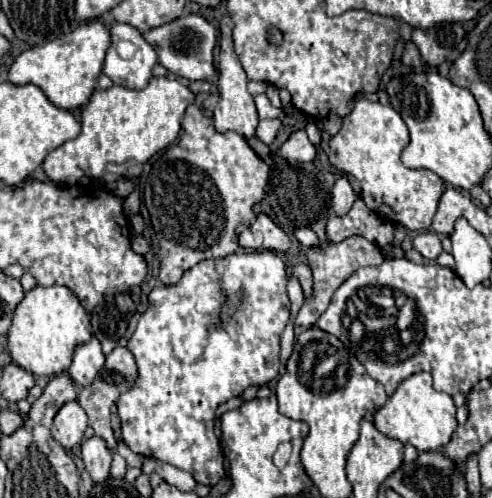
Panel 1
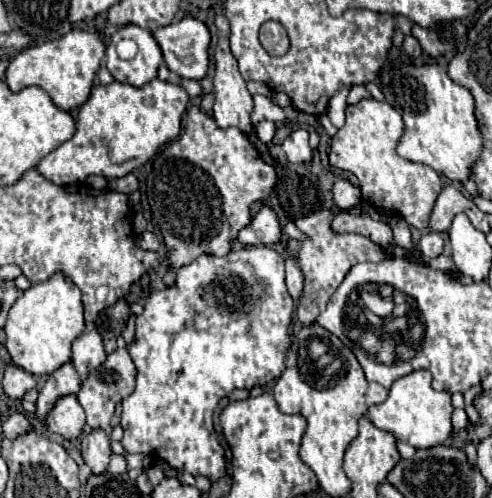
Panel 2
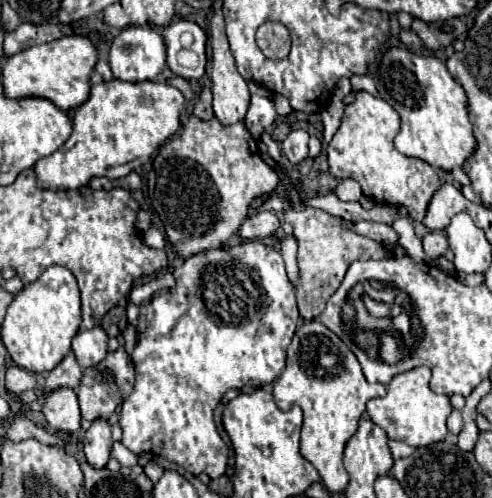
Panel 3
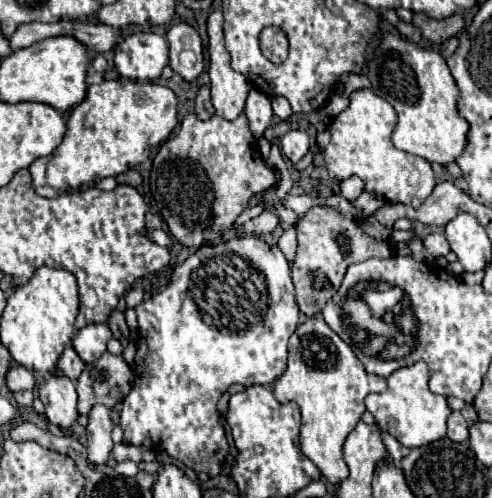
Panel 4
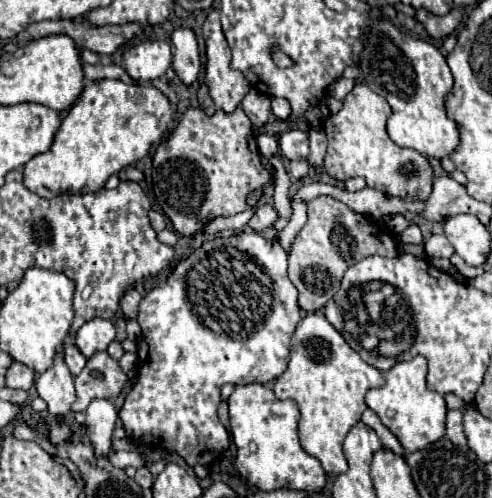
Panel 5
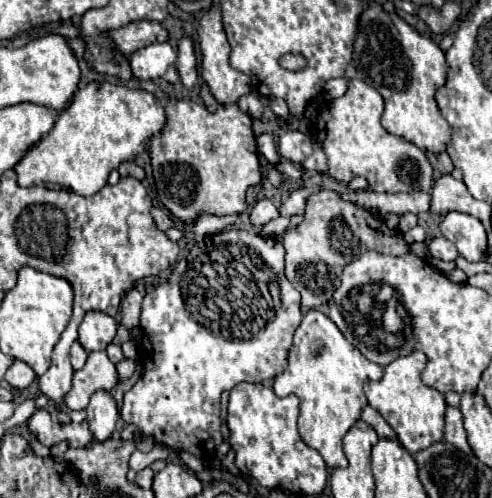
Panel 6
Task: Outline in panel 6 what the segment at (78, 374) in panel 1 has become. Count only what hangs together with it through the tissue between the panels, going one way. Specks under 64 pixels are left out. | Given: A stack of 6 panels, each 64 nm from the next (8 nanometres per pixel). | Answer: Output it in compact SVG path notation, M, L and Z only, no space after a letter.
M90 310L86 312L80 328L78 328L78 342L88 350L106 350L106 346L112 342L112 338L116 336L116 320L112 316L108 316L106 312L100 310Z

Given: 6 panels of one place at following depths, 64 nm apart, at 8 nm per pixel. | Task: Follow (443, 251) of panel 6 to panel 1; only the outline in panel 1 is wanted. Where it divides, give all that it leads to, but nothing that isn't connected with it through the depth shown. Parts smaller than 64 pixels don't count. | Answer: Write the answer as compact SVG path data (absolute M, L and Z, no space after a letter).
M422 232L414 238L412 246L424 256L424 258L438 258L442 252L442 242L434 232Z

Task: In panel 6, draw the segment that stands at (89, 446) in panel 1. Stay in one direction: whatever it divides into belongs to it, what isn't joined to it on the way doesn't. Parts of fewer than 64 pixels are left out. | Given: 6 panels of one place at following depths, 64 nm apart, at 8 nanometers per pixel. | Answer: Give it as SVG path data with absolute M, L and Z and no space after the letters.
M94 392L92 400L86 408L88 424L96 440L106 440L114 432L118 420L118 408L110 392Z

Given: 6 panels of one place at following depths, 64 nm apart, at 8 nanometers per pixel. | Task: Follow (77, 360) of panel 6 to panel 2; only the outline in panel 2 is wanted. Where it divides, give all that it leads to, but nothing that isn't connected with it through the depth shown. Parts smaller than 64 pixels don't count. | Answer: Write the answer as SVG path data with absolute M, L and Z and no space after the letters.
M72 360L68 364L64 364L64 368L58 368L56 372L52 372L44 384L44 388L40 390L40 396L38 396L38 418L44 420L46 414L50 412L50 406L54 406L54 402L60 398L60 396L66 396L66 394L76 394L80 390L80 376L72 364Z

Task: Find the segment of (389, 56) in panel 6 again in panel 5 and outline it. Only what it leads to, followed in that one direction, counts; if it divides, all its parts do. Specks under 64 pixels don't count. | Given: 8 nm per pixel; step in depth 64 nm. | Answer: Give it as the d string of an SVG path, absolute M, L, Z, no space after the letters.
M376 16L364 30L364 48L360 52L360 76L376 94L384 96L392 108L386 122L388 136L406 148L414 148L428 158L450 156L458 146L456 122L446 116L444 96L452 90L452 74L442 52L394 24L384 16Z

